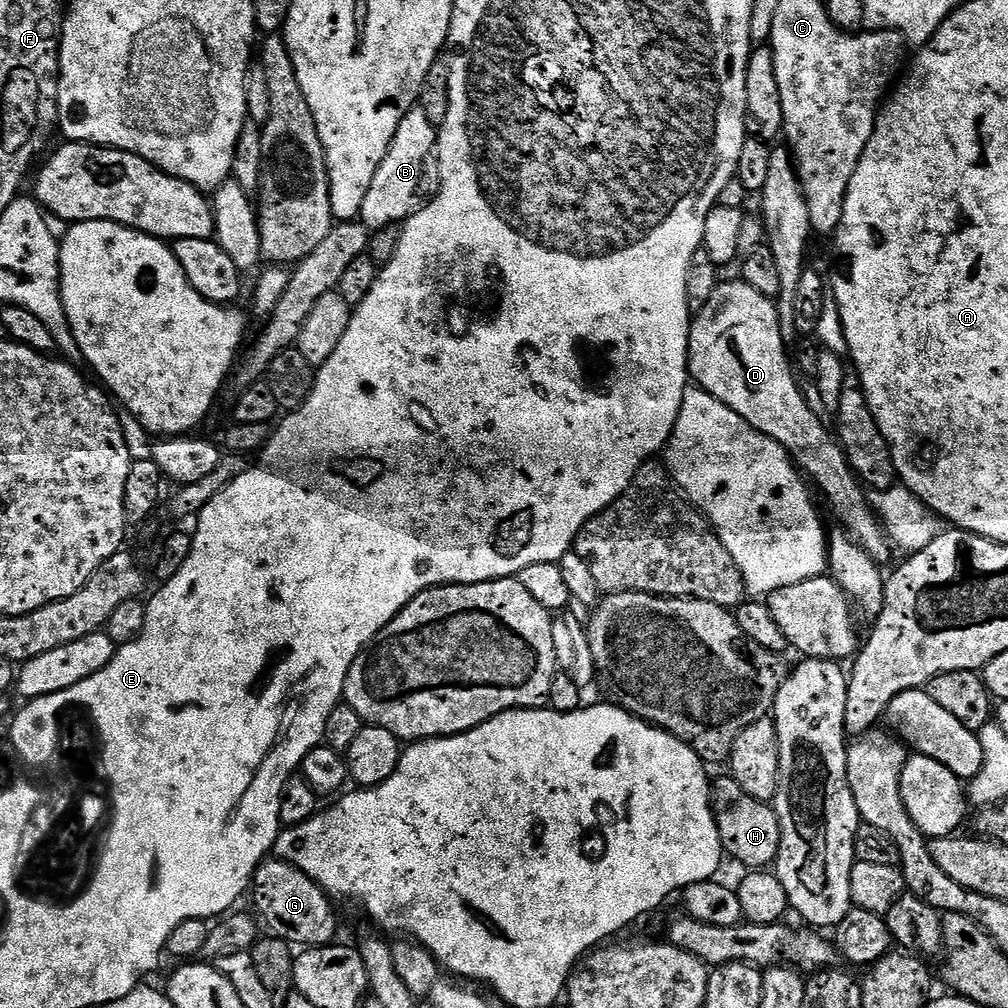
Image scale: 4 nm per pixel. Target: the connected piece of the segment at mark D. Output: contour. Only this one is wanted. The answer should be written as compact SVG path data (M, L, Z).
M733 278L725 284L724 281L717 283L714 294L710 294L710 302L706 302L706 306L702 306L702 310L691 317L688 329L688 374L695 387L706 390L714 398L718 398L718 402L730 406L730 410L750 422L754 430L766 434L766 438L783 446L797 469L811 481L814 488L816 483L815 491L820 491L828 499L829 506L840 519L839 527L856 540L858 546L862 546L862 550L866 550L866 554L870 554L870 558L874 558L877 564L887 565L887 560L894 553L894 545L888 539L881 518L868 504L865 485L860 483L856 473L848 465L848 459L837 437L830 431L829 425L827 428L820 421L821 413L804 401L800 384L796 381L797 373L794 371L793 361L788 361L788 352L784 348L787 348L786 342L782 338L780 315L776 312L774 301L758 294L754 286L746 286L744 280Z

